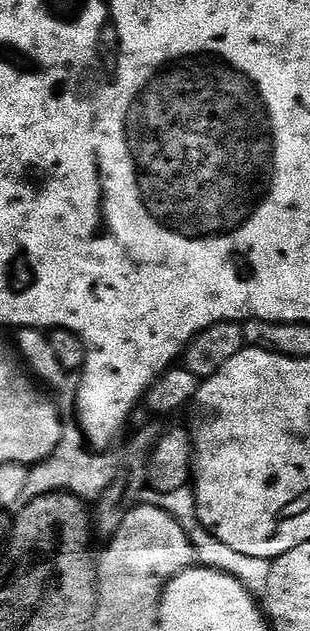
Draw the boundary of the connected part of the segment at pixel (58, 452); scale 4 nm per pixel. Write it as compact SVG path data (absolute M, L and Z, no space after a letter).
M67 423L62 429L62 437L46 460L33 465L28 474L28 483L24 489L24 501L29 502L40 498L44 494L53 492L70 492L87 502L97 501L104 490L110 488L110 483L118 475L119 461L110 456L105 456L105 451L95 450L88 443L88 437L82 433L77 423Z

